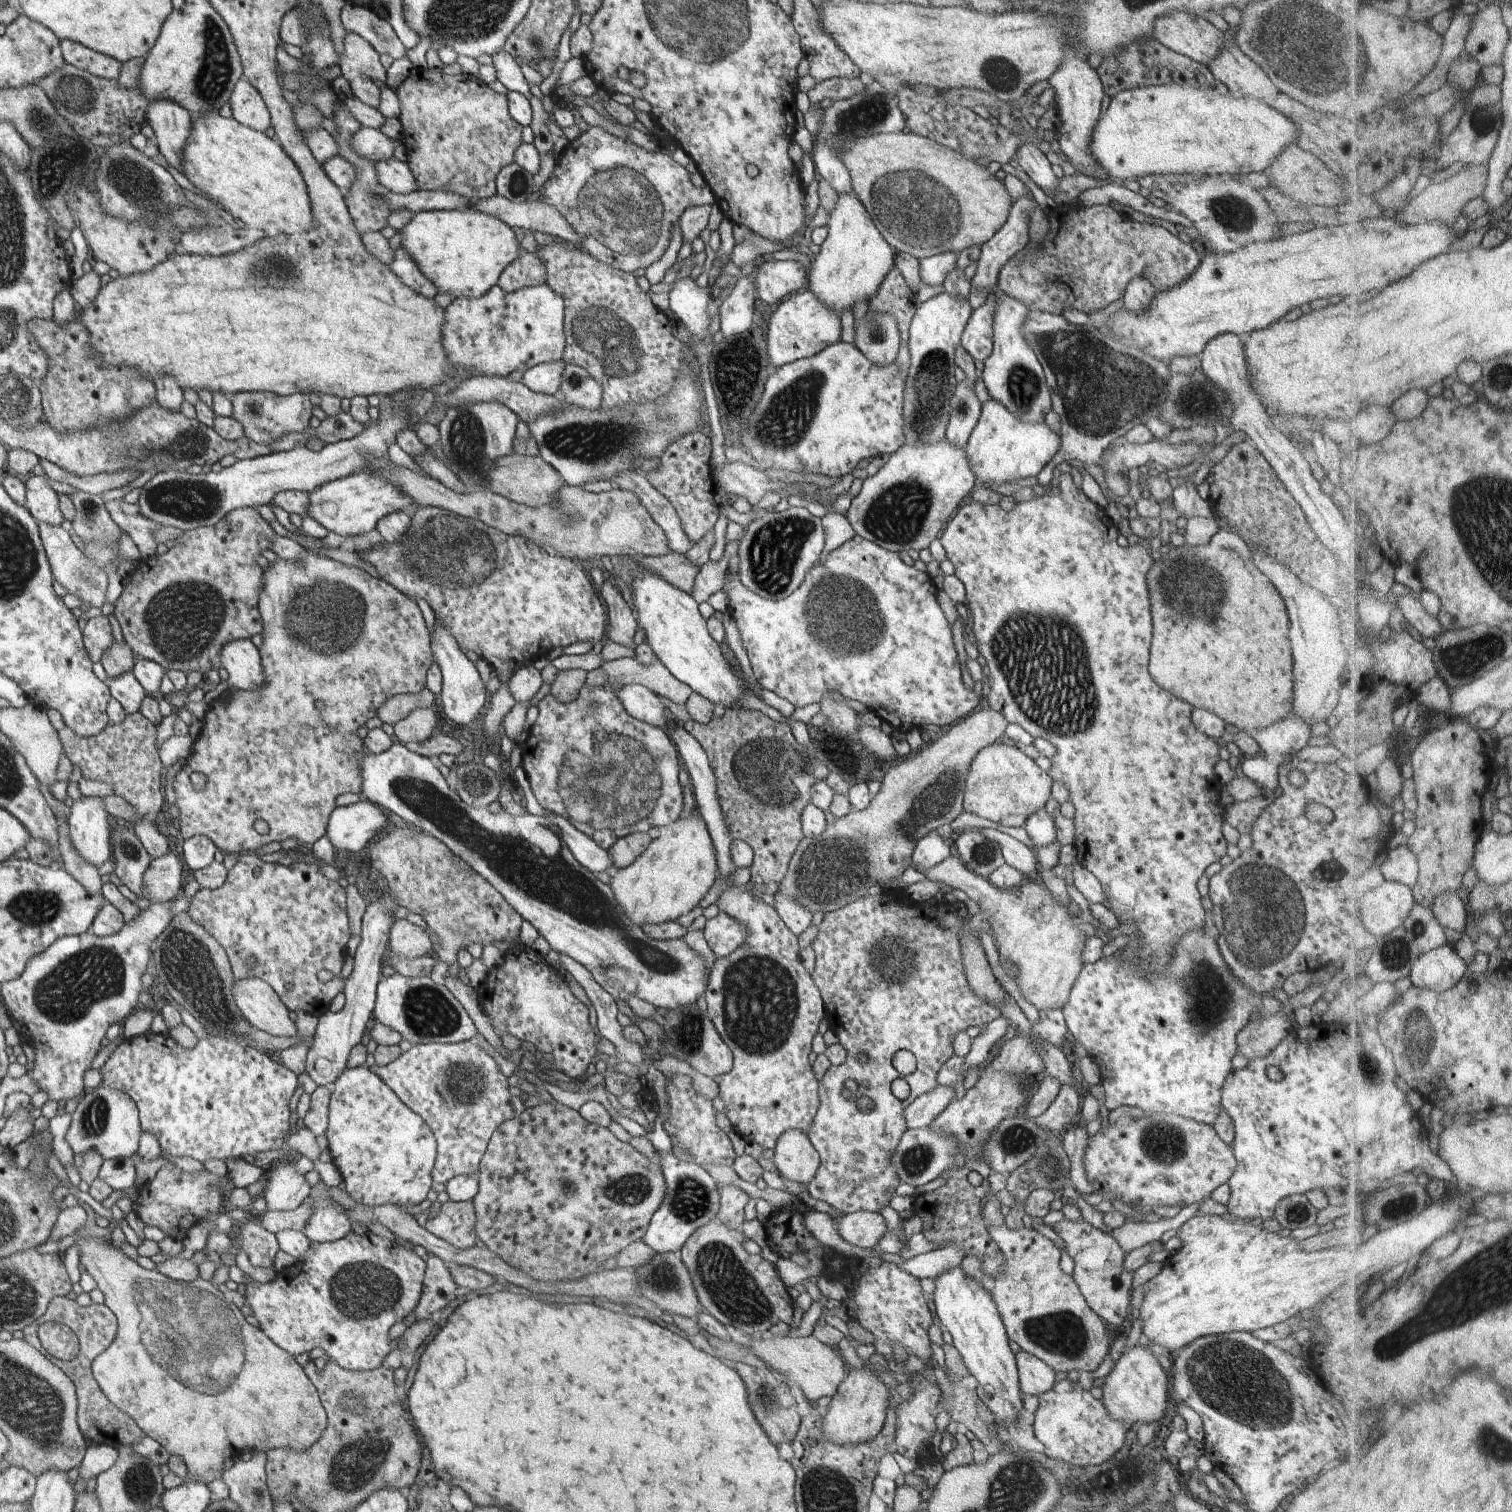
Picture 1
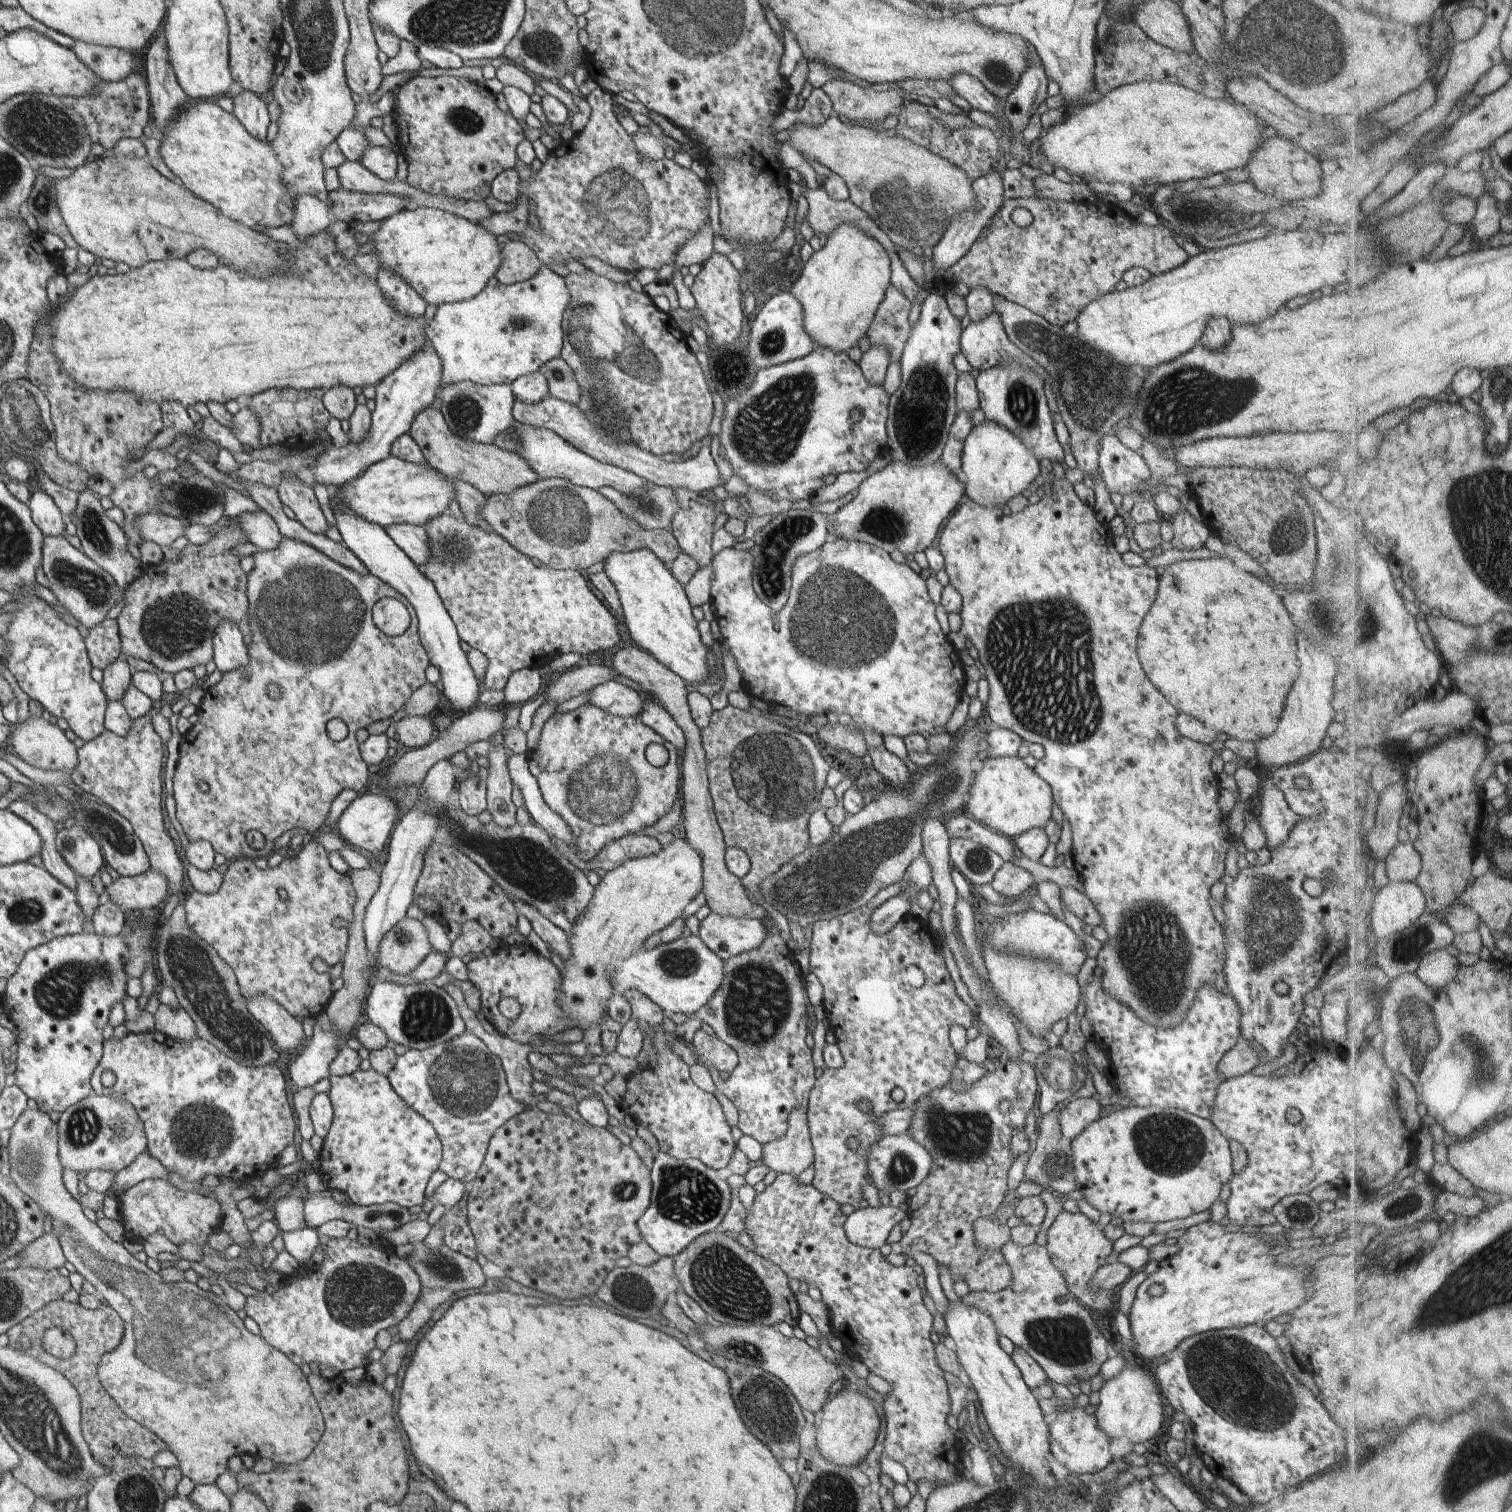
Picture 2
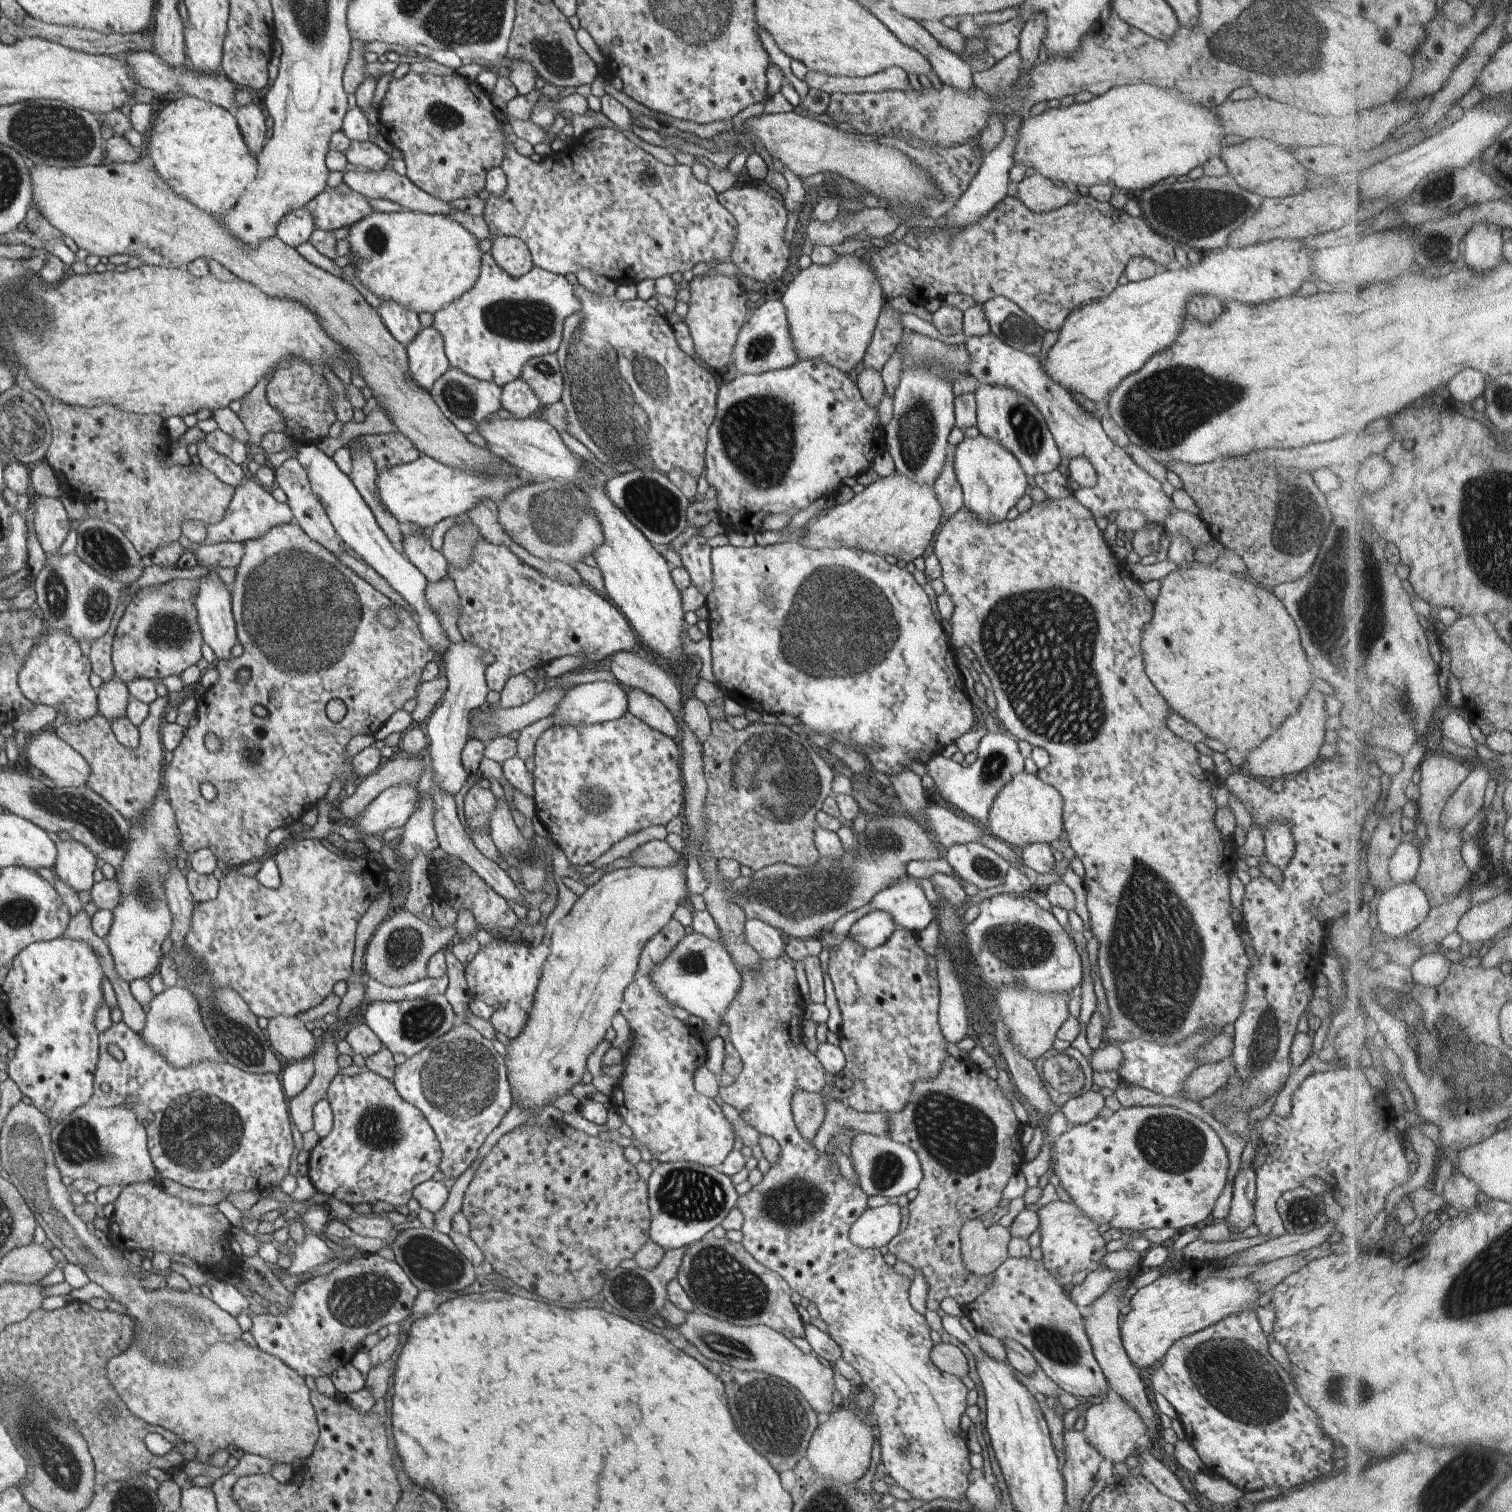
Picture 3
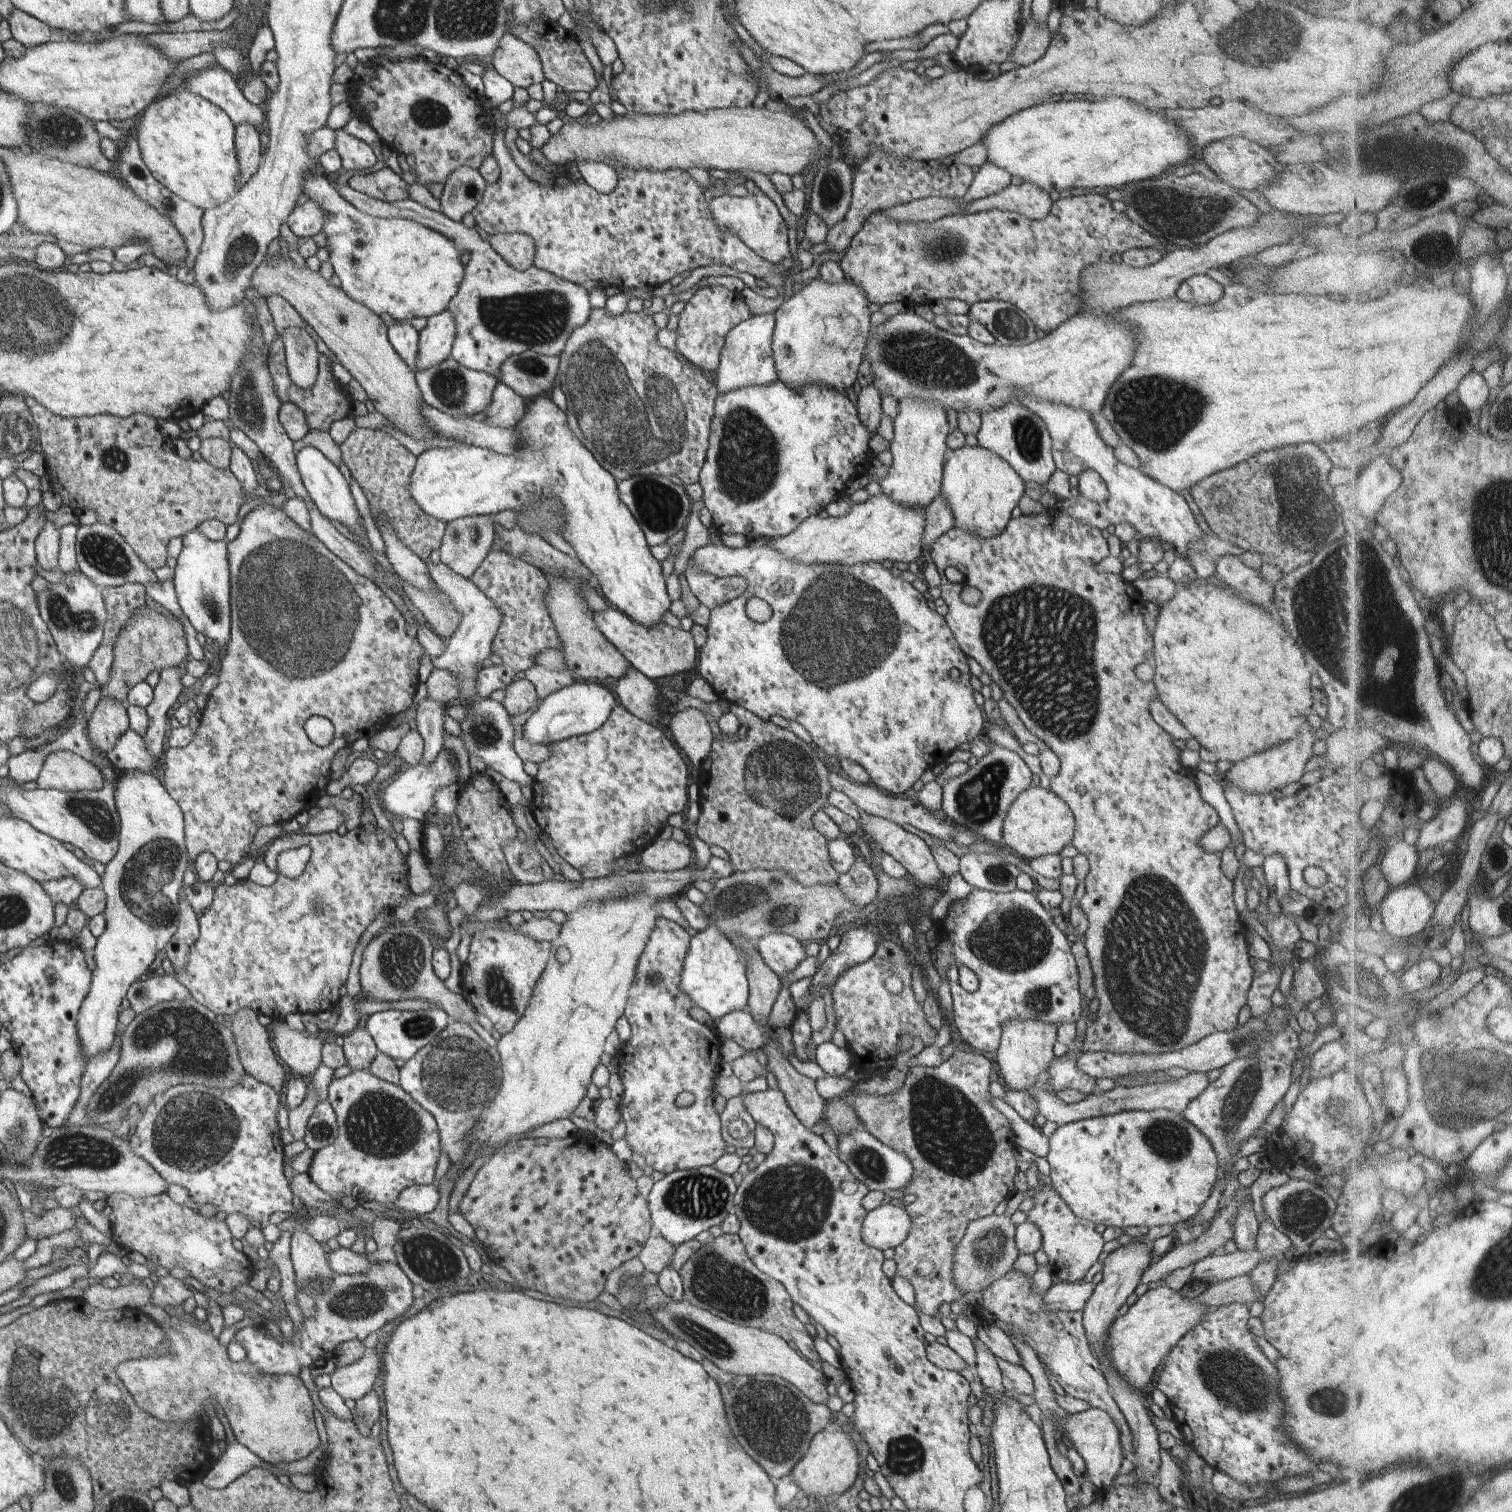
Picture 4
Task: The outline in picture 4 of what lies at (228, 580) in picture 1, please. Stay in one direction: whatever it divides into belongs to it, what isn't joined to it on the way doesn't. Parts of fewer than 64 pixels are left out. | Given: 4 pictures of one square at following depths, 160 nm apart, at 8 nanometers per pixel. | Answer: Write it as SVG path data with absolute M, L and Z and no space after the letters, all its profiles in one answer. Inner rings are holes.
M147 605L135 612L128 624L120 630L113 650L114 661L109 672L108 682L97 691L103 698L114 699L127 705L126 696L132 687L145 680L154 670L158 672L165 668L177 667L188 660L190 656L186 644L185 630L180 621L166 618Z

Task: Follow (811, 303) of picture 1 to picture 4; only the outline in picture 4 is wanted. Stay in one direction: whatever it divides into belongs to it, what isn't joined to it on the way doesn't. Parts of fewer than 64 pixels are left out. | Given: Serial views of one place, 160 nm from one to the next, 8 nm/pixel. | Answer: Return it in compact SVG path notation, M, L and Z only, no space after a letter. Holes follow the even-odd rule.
M752 315L730 330L721 347L716 380L713 382L719 394L752 385L761 387L778 380L772 350L774 325L774 315Z

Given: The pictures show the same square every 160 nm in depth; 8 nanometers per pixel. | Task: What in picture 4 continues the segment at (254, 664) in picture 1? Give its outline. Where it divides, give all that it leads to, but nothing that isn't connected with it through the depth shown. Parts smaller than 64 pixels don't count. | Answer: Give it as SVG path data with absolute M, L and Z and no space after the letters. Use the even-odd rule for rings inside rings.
M197 528L182 537L183 548L177 557L174 588L184 614L208 642L224 646L230 636L230 570L225 541L213 541Z

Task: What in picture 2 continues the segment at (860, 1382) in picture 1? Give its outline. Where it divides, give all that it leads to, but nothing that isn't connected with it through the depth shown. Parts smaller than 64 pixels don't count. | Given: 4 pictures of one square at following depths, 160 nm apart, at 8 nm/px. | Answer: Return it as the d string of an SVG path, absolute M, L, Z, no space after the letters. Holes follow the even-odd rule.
M846 1385L815 1414L815 1439L819 1453L839 1467L857 1467L876 1444L880 1416L871 1400Z

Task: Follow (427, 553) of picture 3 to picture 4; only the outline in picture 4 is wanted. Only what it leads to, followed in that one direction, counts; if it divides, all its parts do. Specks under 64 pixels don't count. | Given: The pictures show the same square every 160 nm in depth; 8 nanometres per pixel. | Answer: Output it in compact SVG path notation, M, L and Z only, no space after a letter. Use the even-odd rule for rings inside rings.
M426 560L432 580L439 590L447 594L456 610L460 613L457 629L446 642L446 650L439 657L431 659L434 669L449 670L461 680L461 694L458 702L470 703L477 698L475 688L477 672L482 668L481 664L489 658L493 650L493 640L504 622L504 616L499 606L470 578L460 576L454 569L444 563L432 564Z

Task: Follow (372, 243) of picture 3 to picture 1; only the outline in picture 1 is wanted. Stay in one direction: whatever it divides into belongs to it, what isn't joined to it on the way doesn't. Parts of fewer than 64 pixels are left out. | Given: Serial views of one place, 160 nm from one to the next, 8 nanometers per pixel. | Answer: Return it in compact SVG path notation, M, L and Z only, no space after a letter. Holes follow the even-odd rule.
M473 208L418 212L399 232L402 234L401 246L404 246L413 254L418 265L421 266L426 276L434 282L439 291L448 292L448 294L452 294L457 298L485 296L497 285L502 272L509 264L512 264L514 260L518 260L518 252L523 249L518 244L512 226L496 216L488 216L488 214Z

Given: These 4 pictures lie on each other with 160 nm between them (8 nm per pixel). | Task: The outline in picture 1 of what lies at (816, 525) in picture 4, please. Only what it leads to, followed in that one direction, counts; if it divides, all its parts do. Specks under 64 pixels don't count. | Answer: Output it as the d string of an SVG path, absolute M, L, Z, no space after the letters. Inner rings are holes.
M948 438L938 442L903 445L891 454L890 460L874 476L864 480L862 490L853 498L845 518L850 522L855 535L878 547L898 553L920 551L928 548L932 540L938 539L943 532L942 528L946 527L974 486L977 486L976 474L970 468L965 448L956 448Z

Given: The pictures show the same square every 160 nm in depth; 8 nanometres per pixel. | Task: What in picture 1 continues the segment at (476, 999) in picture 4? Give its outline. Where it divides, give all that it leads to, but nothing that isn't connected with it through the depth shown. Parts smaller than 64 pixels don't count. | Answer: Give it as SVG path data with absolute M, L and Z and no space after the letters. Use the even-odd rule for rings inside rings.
M516 950L508 952L504 964L489 970L488 976L479 991L481 1008L489 1017L497 1035L512 1035L521 1042L529 1044L529 1048L539 1050L546 1059L546 1065L563 1072L570 1078L586 1074L592 1059L597 1056L597 1044L603 1037L598 1028L590 1025L589 1010L576 998L570 990L565 978L542 957L532 950L523 958L516 957Z

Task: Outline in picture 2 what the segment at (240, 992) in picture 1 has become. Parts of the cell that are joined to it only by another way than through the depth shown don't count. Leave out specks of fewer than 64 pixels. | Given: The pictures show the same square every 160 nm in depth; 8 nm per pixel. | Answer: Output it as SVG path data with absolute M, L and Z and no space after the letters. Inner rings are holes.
M259 995L246 1000L249 1011L270 1031L270 1036L273 1036L278 1048L281 1048L285 1055L294 1054L292 1050L303 1044L302 1024L270 997Z

